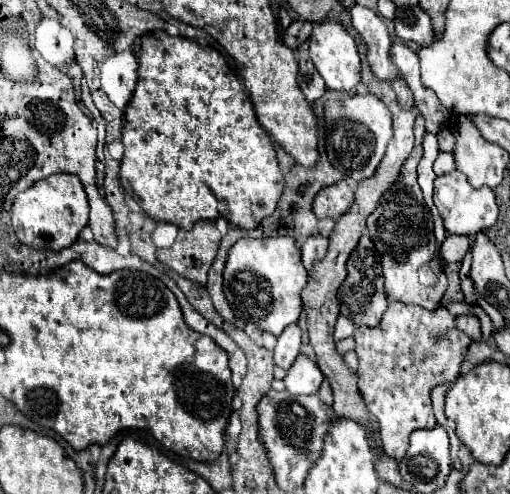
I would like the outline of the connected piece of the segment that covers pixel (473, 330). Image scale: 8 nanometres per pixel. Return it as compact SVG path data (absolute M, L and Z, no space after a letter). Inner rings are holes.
M470 314L458 316L458 318L456 318L456 326L458 326L462 332L466 332L472 340L480 340L480 338L482 338L480 322L478 322L476 316L470 316Z

